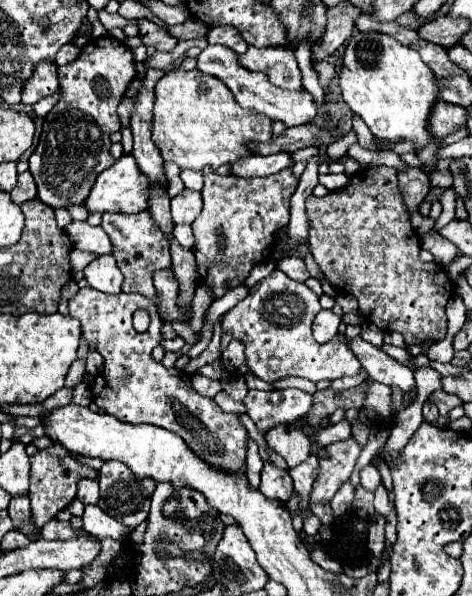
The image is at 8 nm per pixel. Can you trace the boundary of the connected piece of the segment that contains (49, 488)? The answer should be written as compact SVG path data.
M49 445L47 449L39 449L35 455L31 455L31 513L37 527L43 527L49 519L53 519L59 511L63 511L77 495L77 483L81 479L97 479L99 471L91 469L79 461L61 445Z

